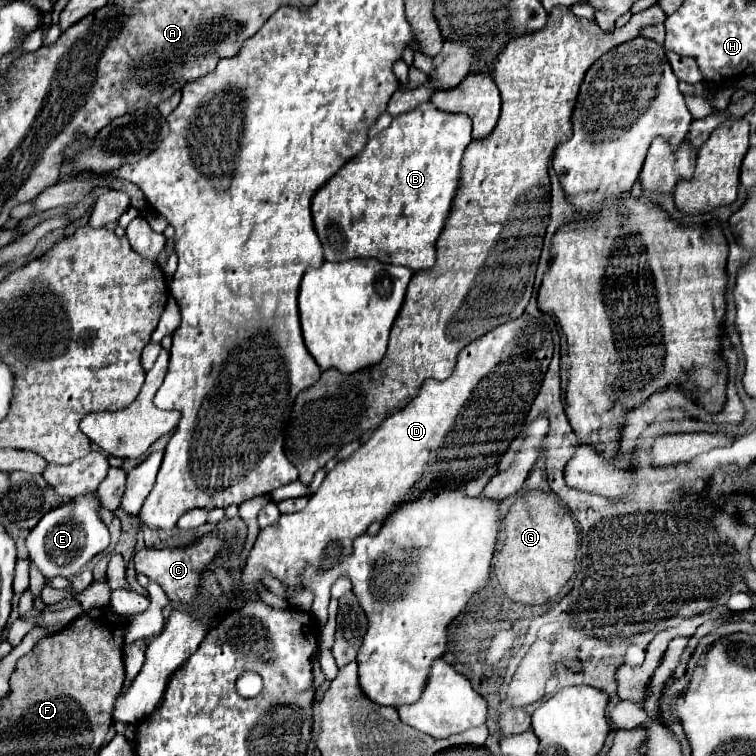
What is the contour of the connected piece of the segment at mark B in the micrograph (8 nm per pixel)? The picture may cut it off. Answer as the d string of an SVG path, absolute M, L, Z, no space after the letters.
M424 102L392 120L380 134L368 140L366 148L346 162L312 200L314 230L324 246L328 262L350 258L376 258L386 264L406 266L414 272L426 270L436 262L436 238L448 218L452 198L458 190L460 160L472 140L472 120L466 114L448 114L432 102Z

